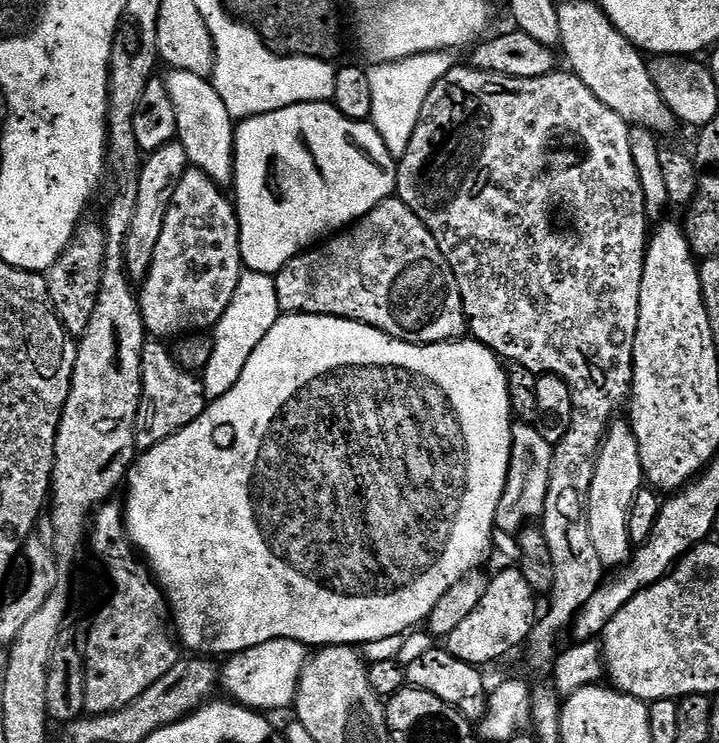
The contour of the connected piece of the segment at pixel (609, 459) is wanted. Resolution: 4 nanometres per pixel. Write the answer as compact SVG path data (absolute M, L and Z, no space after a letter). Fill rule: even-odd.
M617 418L609 426L604 445L600 447L586 509L590 538L605 569L619 569L632 558L634 545L628 529L628 511L630 502L634 502L634 494L638 494L638 490L645 487L645 484L642 458L638 454L638 442L632 433L632 425L627 419Z

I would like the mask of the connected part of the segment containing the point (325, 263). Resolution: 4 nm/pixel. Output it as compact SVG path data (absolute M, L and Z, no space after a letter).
M389 198L378 206L374 206L374 210L370 210L370 214L366 214L355 224L350 224L331 238L325 239L319 246L313 246L307 252L301 252L282 271L275 273L274 277L281 313L306 316L341 316L343 320L356 320L360 324L368 324L371 328L382 330L394 340L405 340L411 344L443 344L450 340L461 339L466 332L463 302L459 294L458 282L447 267L448 263L434 238L434 234L430 234L430 230L426 230L422 218L418 218L418 214L414 214L414 210L410 210L410 206L406 206L406 202L402 202L399 198Z

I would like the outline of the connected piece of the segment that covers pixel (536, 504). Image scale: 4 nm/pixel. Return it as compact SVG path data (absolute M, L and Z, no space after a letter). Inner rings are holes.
M513 423L508 477L496 510L496 528L499 531L516 534L527 522L543 517L546 506L546 490L550 486L552 449L553 445L548 444L546 438L542 438L542 434L538 434L536 427L531 424Z

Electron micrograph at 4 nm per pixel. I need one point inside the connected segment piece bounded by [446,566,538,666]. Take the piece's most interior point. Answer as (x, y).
(504, 619)

